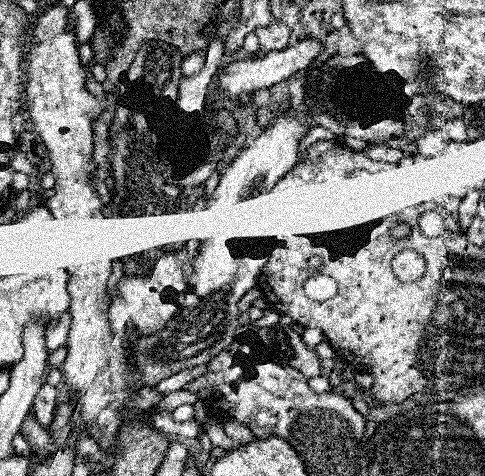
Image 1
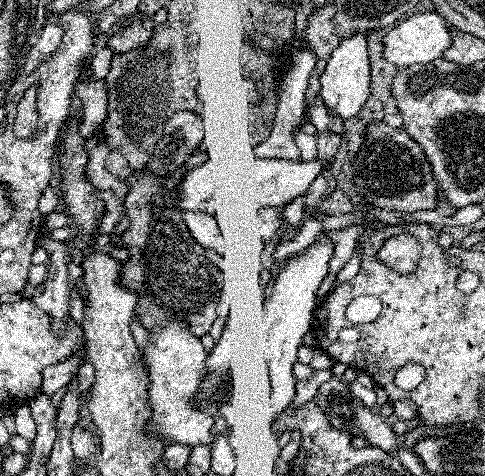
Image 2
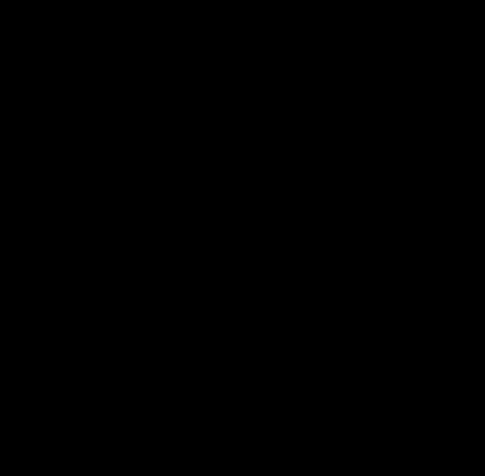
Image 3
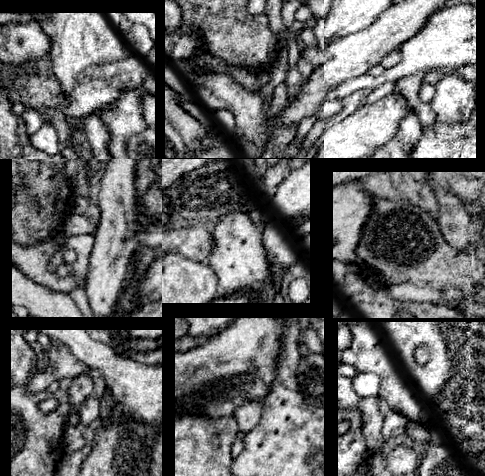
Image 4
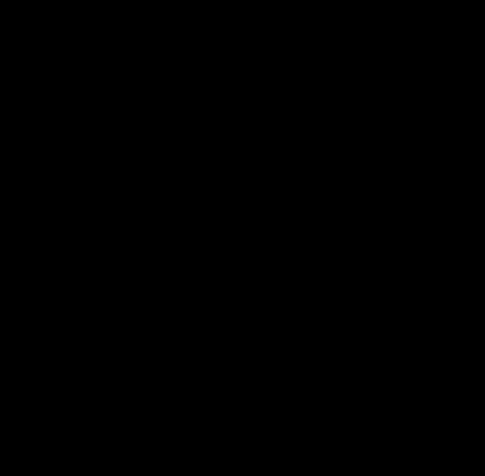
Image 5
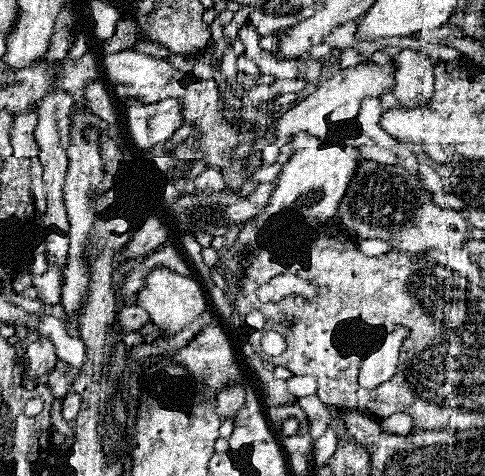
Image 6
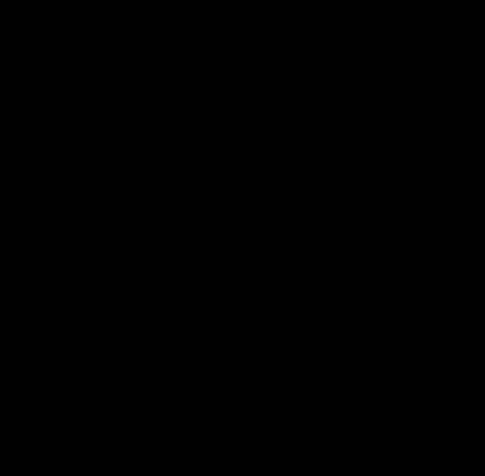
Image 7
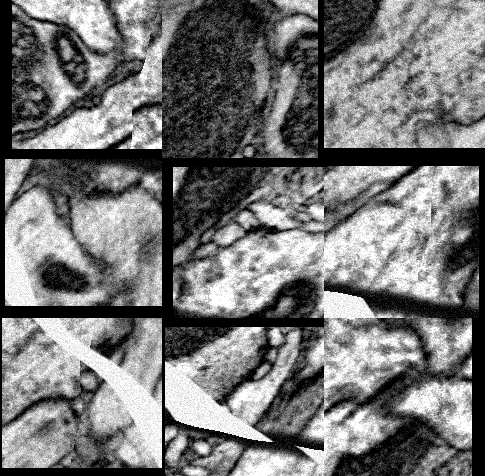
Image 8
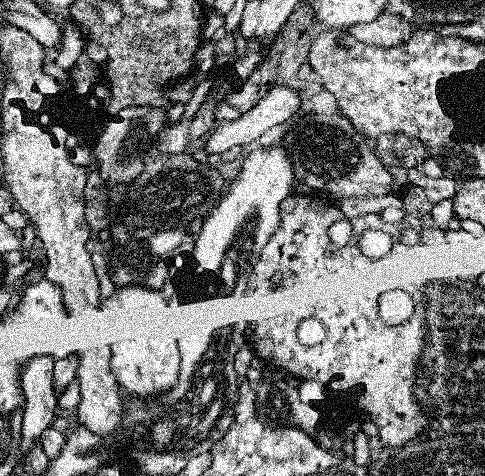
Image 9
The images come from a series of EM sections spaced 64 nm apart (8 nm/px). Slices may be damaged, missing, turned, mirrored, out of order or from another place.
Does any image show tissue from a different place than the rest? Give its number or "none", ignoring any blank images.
8

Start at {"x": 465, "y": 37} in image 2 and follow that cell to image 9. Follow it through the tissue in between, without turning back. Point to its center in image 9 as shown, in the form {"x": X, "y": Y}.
{"x": 391, "y": 28}

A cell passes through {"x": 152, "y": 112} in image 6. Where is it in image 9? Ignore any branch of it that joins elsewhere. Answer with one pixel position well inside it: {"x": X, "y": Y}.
{"x": 122, "y": 151}

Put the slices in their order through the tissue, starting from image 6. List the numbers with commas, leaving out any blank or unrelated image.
6, 4, 9, 1, 2

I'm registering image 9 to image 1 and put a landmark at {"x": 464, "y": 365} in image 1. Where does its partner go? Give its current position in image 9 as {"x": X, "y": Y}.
{"x": 464, "y": 396}

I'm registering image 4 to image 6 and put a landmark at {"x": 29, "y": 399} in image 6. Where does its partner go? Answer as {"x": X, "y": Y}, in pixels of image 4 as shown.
{"x": 47, "y": 398}

